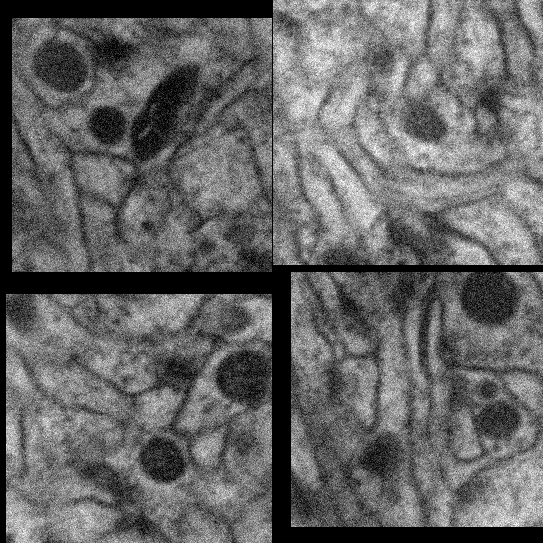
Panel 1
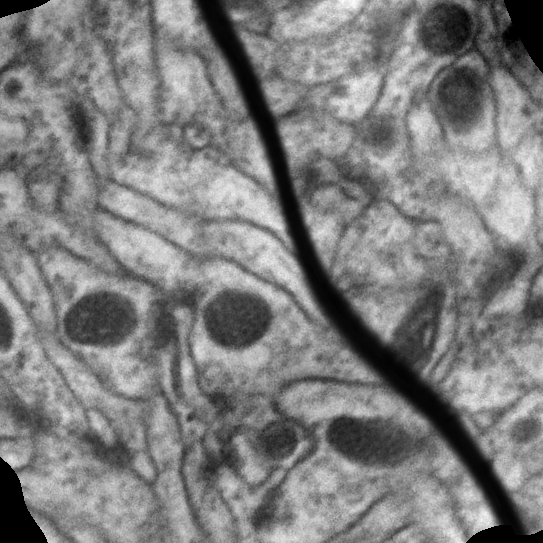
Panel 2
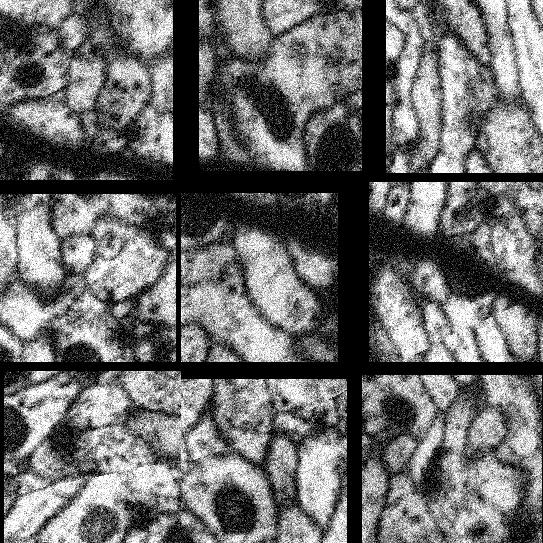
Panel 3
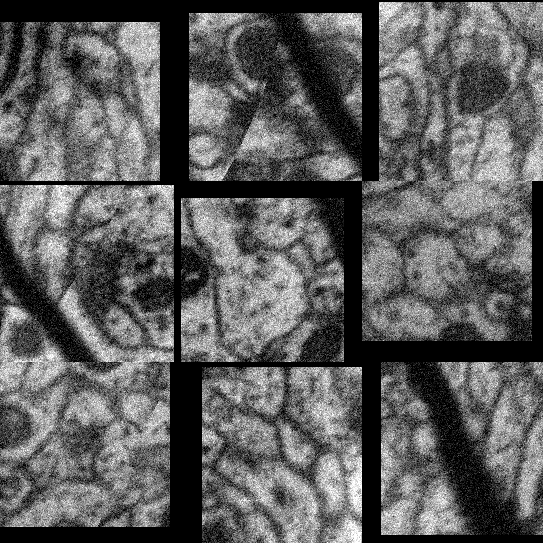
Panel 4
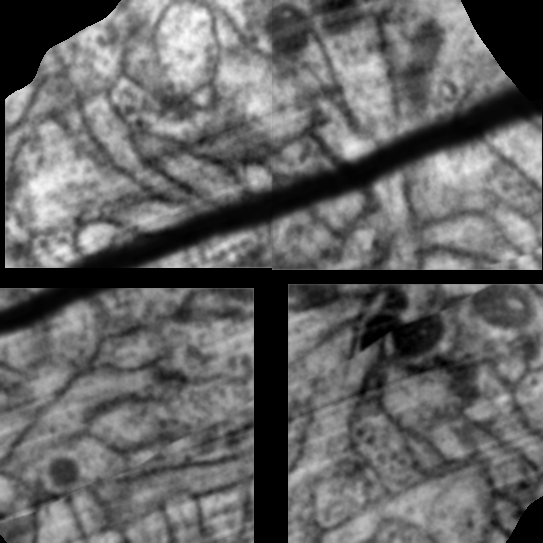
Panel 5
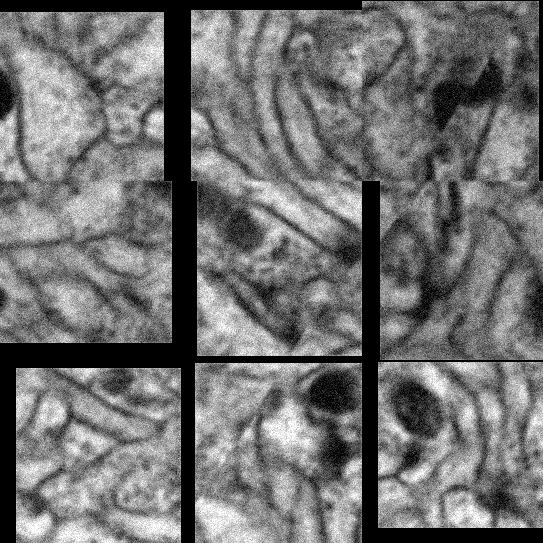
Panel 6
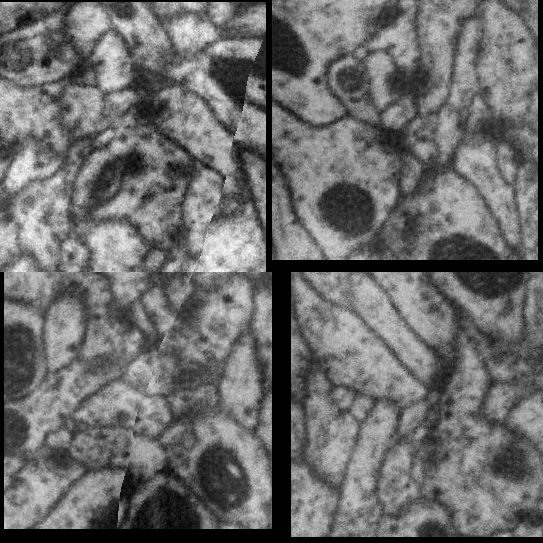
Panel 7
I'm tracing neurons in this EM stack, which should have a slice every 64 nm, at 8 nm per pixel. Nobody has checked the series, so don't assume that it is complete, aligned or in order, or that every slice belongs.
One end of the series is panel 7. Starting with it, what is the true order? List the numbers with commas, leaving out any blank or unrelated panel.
7, 2, 3, 1, 4, 6, 5

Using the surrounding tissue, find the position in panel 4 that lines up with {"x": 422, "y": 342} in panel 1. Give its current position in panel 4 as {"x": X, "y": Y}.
{"x": 17, "y": 41}

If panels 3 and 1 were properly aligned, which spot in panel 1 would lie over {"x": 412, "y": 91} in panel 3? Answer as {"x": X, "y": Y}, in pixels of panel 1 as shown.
{"x": 441, "y": 476}

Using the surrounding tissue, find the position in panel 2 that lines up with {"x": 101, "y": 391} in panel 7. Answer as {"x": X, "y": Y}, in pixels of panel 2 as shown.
{"x": 368, "y": 105}

